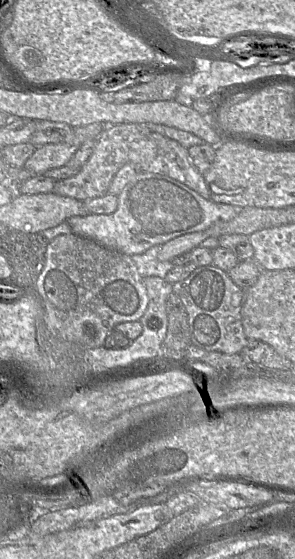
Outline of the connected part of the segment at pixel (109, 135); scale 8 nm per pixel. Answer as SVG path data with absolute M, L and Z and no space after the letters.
M139 123L107 125L97 138L92 155L79 172L67 179L57 181L52 192L79 201L101 197L108 193L112 179L125 164L132 164L138 172L165 174L183 183L205 199L210 199L205 179L191 162L188 150L177 141Z

